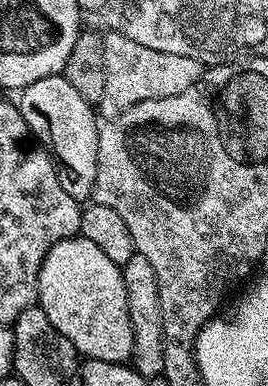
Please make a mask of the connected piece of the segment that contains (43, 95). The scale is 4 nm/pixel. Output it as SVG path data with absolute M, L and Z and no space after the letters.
M62 75L37 79L18 94L17 104L32 137L51 155L59 171L59 182L74 201L87 203L97 179L97 139L100 122L92 102L81 99Z

